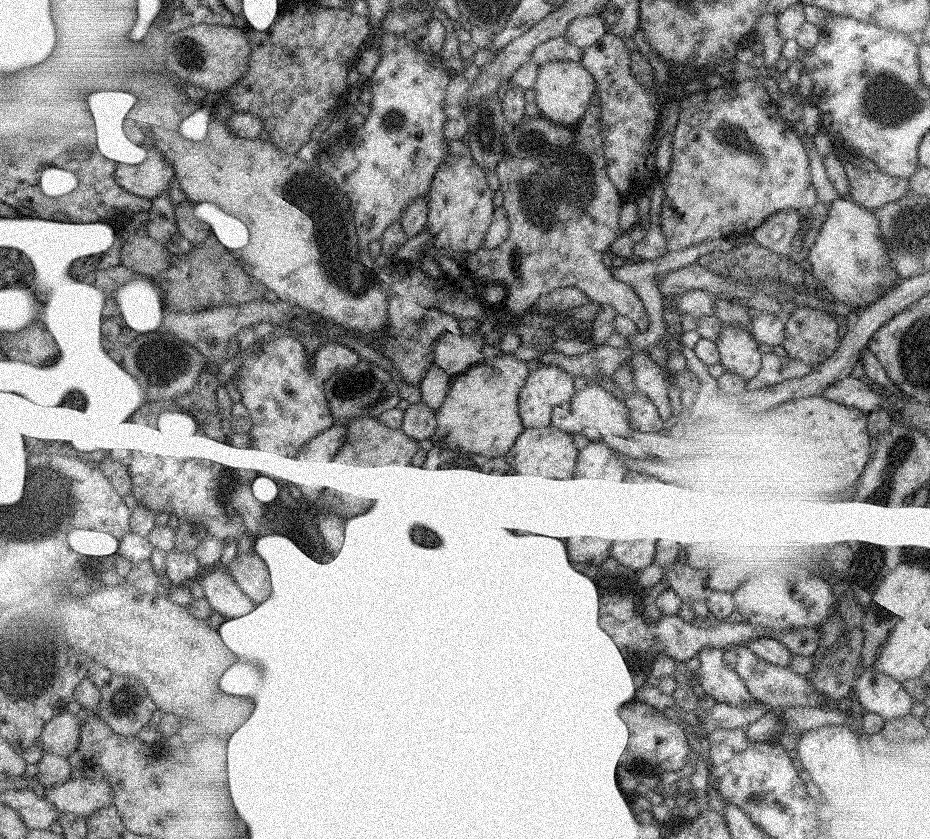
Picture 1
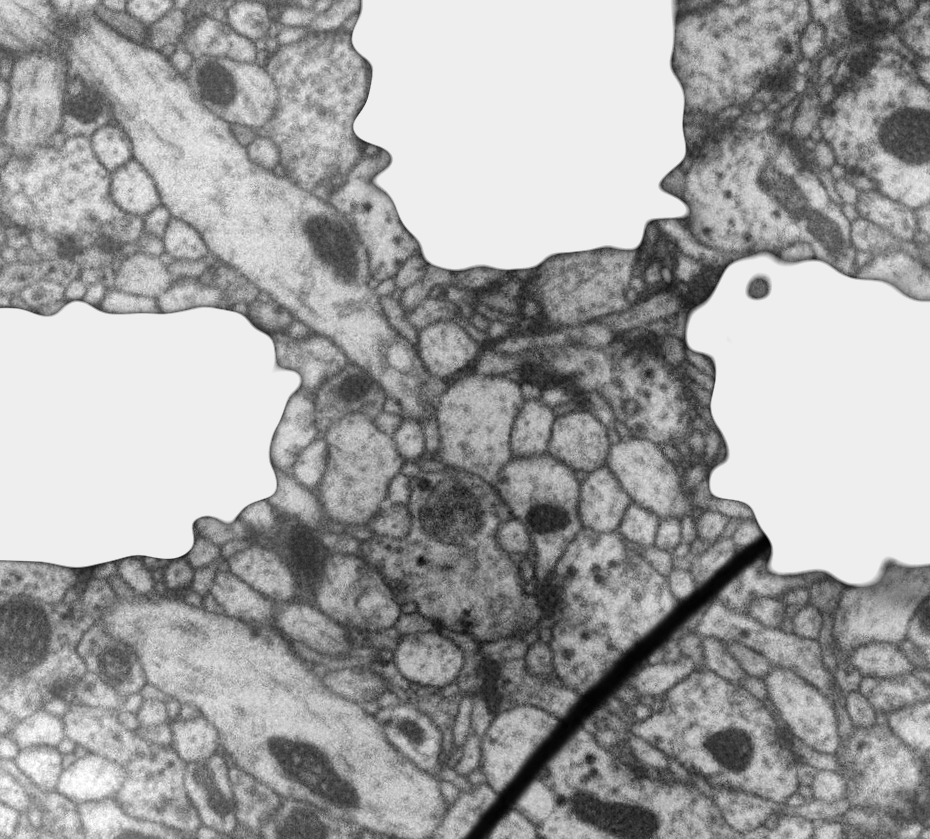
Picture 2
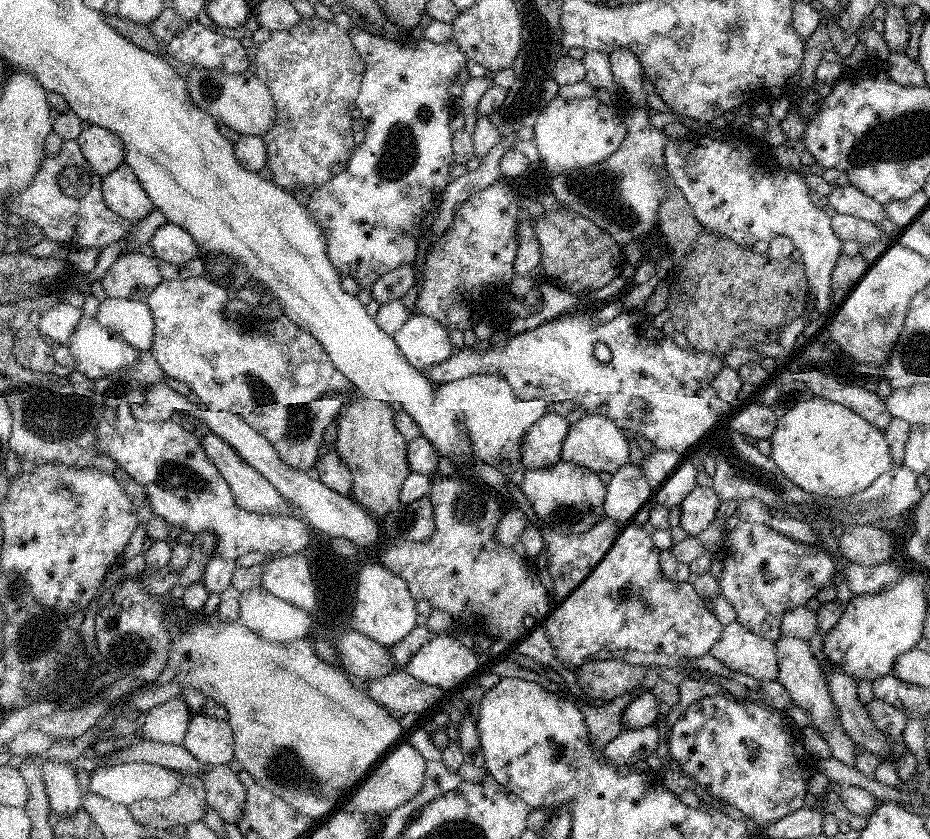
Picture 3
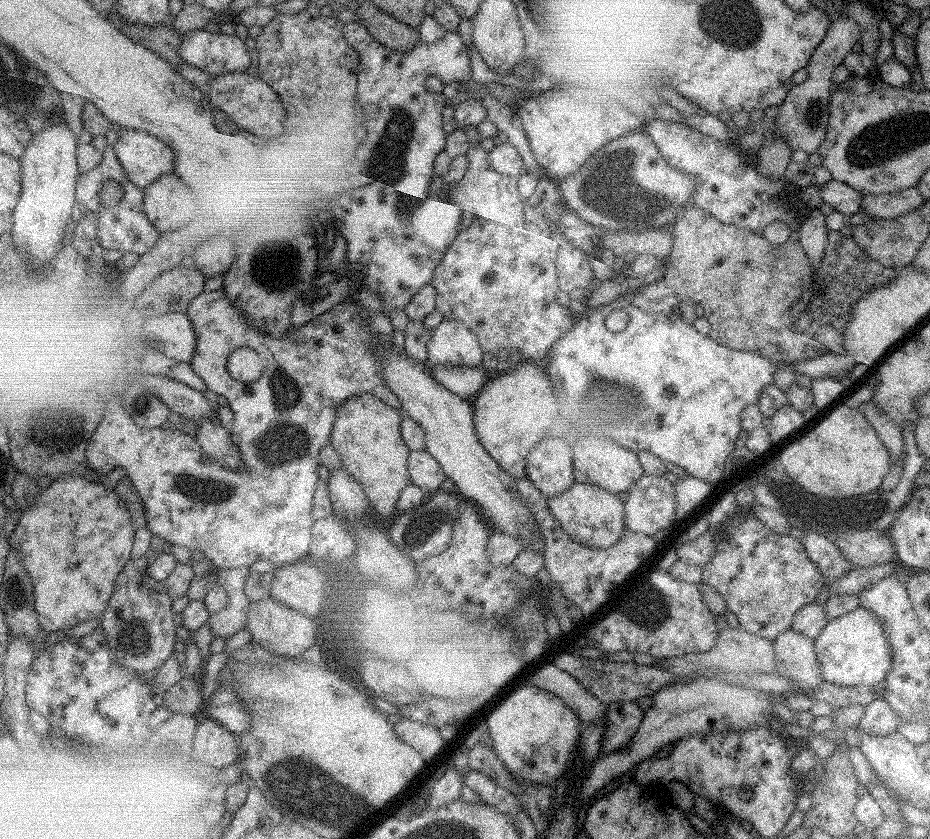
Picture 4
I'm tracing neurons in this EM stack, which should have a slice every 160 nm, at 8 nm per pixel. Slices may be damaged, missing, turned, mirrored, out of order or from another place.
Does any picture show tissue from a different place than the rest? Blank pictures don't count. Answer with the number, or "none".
none

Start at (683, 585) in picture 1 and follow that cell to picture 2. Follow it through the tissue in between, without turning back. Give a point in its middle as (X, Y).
(707, 565)

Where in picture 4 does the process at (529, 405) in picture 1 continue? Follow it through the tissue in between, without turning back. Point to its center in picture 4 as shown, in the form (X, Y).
(552, 469)

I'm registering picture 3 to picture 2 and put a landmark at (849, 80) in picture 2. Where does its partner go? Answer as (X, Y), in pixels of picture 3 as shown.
(838, 84)

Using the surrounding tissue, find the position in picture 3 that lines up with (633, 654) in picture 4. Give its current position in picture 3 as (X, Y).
(636, 656)

